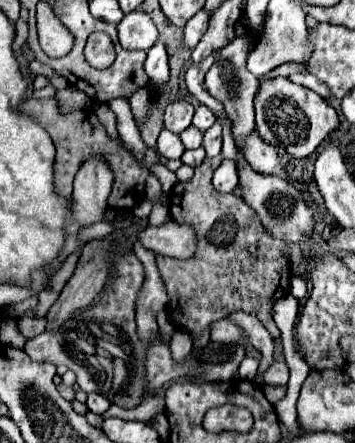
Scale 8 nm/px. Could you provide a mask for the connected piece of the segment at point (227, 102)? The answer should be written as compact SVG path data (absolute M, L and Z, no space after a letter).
M235 38L235 40L231 40L225 48L221 48L217 60L213 62L213 66L211 66L211 70L207 72L207 78L205 78L205 86L207 86L209 94L223 102L225 112L227 112L229 120L233 122L233 138L235 138L237 144L241 144L243 136L247 136L255 128L253 102L255 102L257 88L259 88L259 78L253 76L245 68L247 56L249 56L249 38Z

